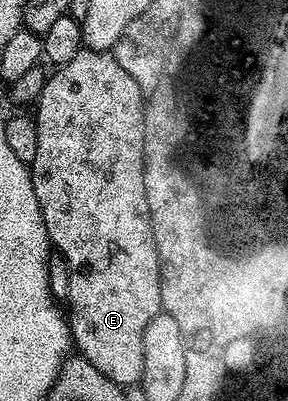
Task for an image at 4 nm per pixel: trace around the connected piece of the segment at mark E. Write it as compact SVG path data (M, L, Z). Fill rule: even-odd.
M82 49L78 53L78 57L74 57L74 61L66 61L59 64L55 68L56 71L47 76L44 80L44 88L40 94L40 98L34 104L34 118L36 120L36 128L38 129L38 153L34 153L34 161L30 164L32 172L32 184L34 185L34 193L38 197L38 205L42 209L42 217L46 221L46 233L48 234L48 242L53 248L60 250L60 255L64 258L64 263L68 266L68 307L66 303L66 318L70 324L70 339L78 350L79 358L85 359L98 371L102 373L111 383L117 385L125 385L124 383L139 384L140 377L144 372L144 331L150 325L150 321L156 315L161 314L160 305L160 258L156 252L154 245L154 237L152 236L152 226L150 225L150 217L148 216L148 206L146 205L146 193L144 192L144 105L146 102L145 92L141 91L138 81L134 81L134 77L130 77L130 73L126 73L126 69L122 69L122 65L118 65L115 54L112 51L90 51Z

